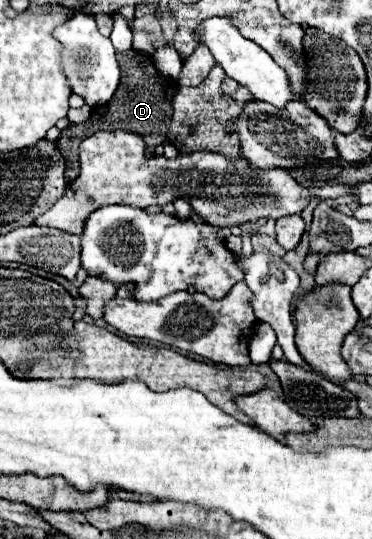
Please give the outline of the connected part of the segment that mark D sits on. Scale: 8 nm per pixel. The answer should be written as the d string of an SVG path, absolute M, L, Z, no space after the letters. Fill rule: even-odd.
M137 50L117 54L117 60L121 66L121 84L115 92L115 96L105 106L93 108L89 120L81 122L81 124L67 126L57 140L57 148L59 148L59 152L67 164L67 170L65 170L67 182L73 182L79 176L79 152L77 152L79 144L85 138L89 138L91 134L95 134L97 130L129 130L129 132L135 132L145 140L149 152L151 150L155 152L155 148L167 140L167 130L169 130L171 116L173 116L173 102L171 100L179 88L177 80L161 76L159 70L155 68L153 58L147 54L141 54Z

